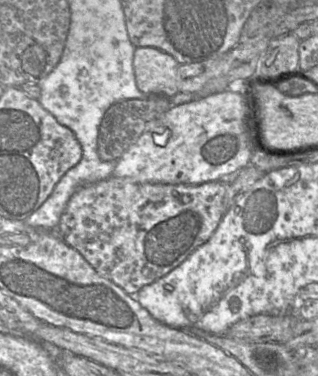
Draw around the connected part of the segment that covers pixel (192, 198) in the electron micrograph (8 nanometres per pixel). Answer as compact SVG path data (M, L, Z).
M110 176L78 189L69 199L60 218L57 234L77 250L102 277L129 295L162 278L206 243L218 227L227 207L225 182L201 184L137 183Z

